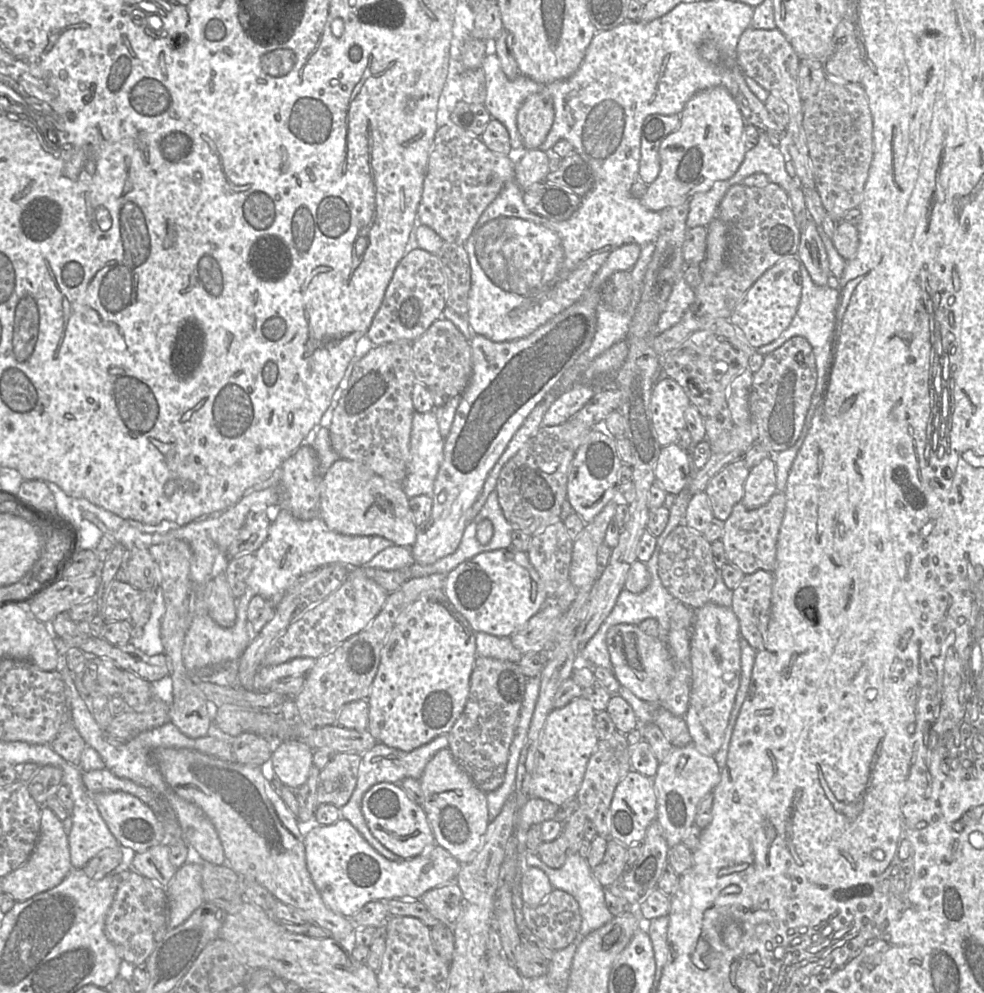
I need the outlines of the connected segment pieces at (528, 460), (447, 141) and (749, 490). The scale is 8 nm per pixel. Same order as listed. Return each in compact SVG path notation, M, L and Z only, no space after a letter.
M577 419L556 426L541 426L535 436L504 465L499 474L496 492L505 518L514 530L534 536L547 526L560 521L562 504L567 497L567 480L573 457L592 428Z
M448 122L438 127L428 156L417 212L418 221L434 230L444 242L463 245L486 207L497 197L504 185L514 179L515 163L509 156L494 153L479 136L470 134L456 124Z
M774 456L764 458L750 469L741 503L749 510L765 505L777 492Z

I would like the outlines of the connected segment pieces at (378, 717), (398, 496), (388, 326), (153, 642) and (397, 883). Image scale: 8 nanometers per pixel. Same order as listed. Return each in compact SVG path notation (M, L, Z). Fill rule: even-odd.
M445 590L423 592L400 614L381 650L380 664L367 698L367 730L378 743L410 752L451 730L469 696L470 678L477 658L475 637L476 632L451 604Z
M346 459L335 461L321 477L319 517L337 533L381 536L397 546L411 548L417 537L418 527L402 483L388 481L362 464Z
M420 248L413 249L406 252L398 262L386 288L382 303L373 317L366 336L376 345L398 341L414 342L424 334L434 321L442 317L445 307L446 280L437 255Z
M160 586L156 589L155 600L151 606L149 620L143 627L140 637L132 637L130 644L148 656L164 654L164 647L160 633L161 621L165 613L165 602Z
M346 819L313 827L304 838L307 869L324 904L346 918L371 901L397 898L420 899L427 891L456 882L461 863L437 844L421 855L391 861L380 855Z

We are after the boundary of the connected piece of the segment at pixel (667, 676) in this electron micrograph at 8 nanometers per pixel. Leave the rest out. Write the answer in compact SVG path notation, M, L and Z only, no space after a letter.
M617 624L606 635L612 672L622 687L629 689L639 699L660 703L663 690L674 676L674 665L667 644L658 637L642 632L638 625Z

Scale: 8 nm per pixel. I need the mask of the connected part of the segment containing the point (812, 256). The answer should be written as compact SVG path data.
M810 216L806 227L801 229L797 255L812 281L817 286L826 286L830 275L828 256L817 231L817 225Z

